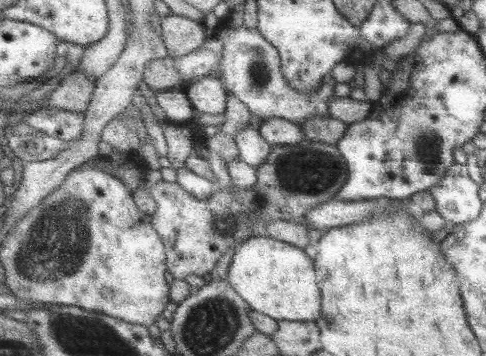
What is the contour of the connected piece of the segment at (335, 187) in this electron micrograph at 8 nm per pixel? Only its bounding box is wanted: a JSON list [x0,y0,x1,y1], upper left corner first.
[142,134,349,280]

